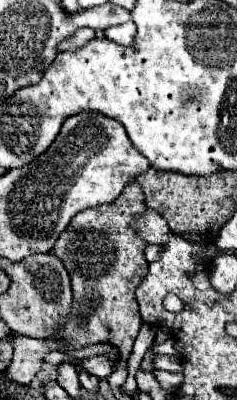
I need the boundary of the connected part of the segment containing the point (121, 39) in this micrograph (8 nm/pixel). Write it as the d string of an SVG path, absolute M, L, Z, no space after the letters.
M128 21L128 23L122 23L122 25L114 25L114 27L108 27L104 31L104 35L118 43L118 45L132 45L134 43L134 37L136 37L136 25L134 21Z

